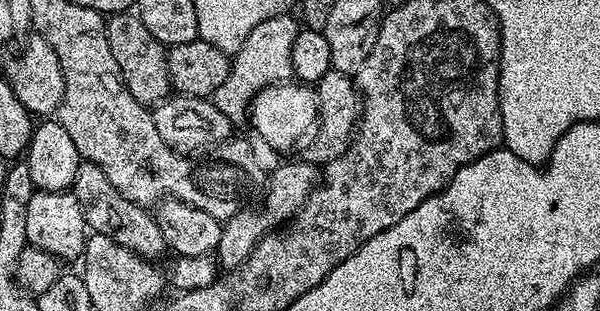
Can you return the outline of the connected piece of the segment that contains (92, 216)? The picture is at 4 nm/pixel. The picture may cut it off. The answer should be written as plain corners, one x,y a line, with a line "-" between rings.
83,161
80,162
75,178
73,193
81,205
81,213
85,217
88,228
96,235
104,235
117,245
129,249
144,261
156,261
168,250
165,237
157,225
154,214
146,206
129,201
115,188
113,181
101,173
97,165

